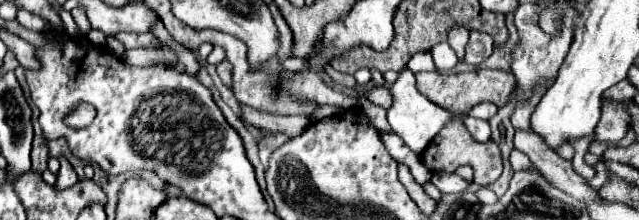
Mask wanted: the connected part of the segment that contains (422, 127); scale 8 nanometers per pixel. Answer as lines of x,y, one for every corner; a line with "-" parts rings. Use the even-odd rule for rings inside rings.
372,69
372,79
374,79
378,85
382,85
382,87
386,87
386,89
392,91
392,95
394,95
394,105
388,109
388,123
390,123
390,127
394,129
394,133
396,133
398,137
402,137
402,141
404,141
414,153
422,153
422,151
426,149
426,145
440,133
440,129
446,127
446,123
454,119
454,115
452,115
448,109
442,109
440,105
428,101
428,99
416,89
416,85
414,85
414,75
412,75
408,69
404,69
404,71
398,75
398,81
396,81
394,85
386,83
384,77
380,75
380,71
374,71
374,69

